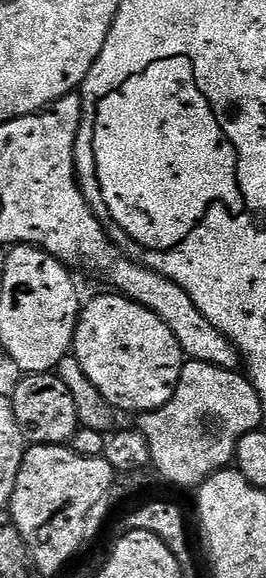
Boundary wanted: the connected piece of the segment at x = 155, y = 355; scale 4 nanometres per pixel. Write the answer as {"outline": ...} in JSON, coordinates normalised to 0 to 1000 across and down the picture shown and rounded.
{"outline":[[[410,510],[425,512],[365,512],[308,531],[267,612],[429,708],[511,716],[590,713],[650,685],[680,652],[673,592],[579,540],[474,512]]]}

